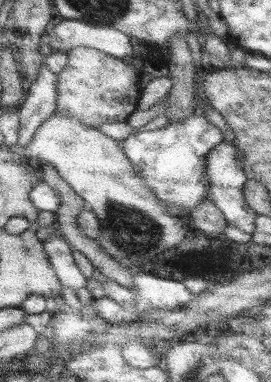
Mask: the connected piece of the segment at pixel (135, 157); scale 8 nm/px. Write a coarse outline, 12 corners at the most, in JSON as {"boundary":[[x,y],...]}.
{"boundary":[[189,115],[119,142],[145,188],[185,217],[222,141]]}

